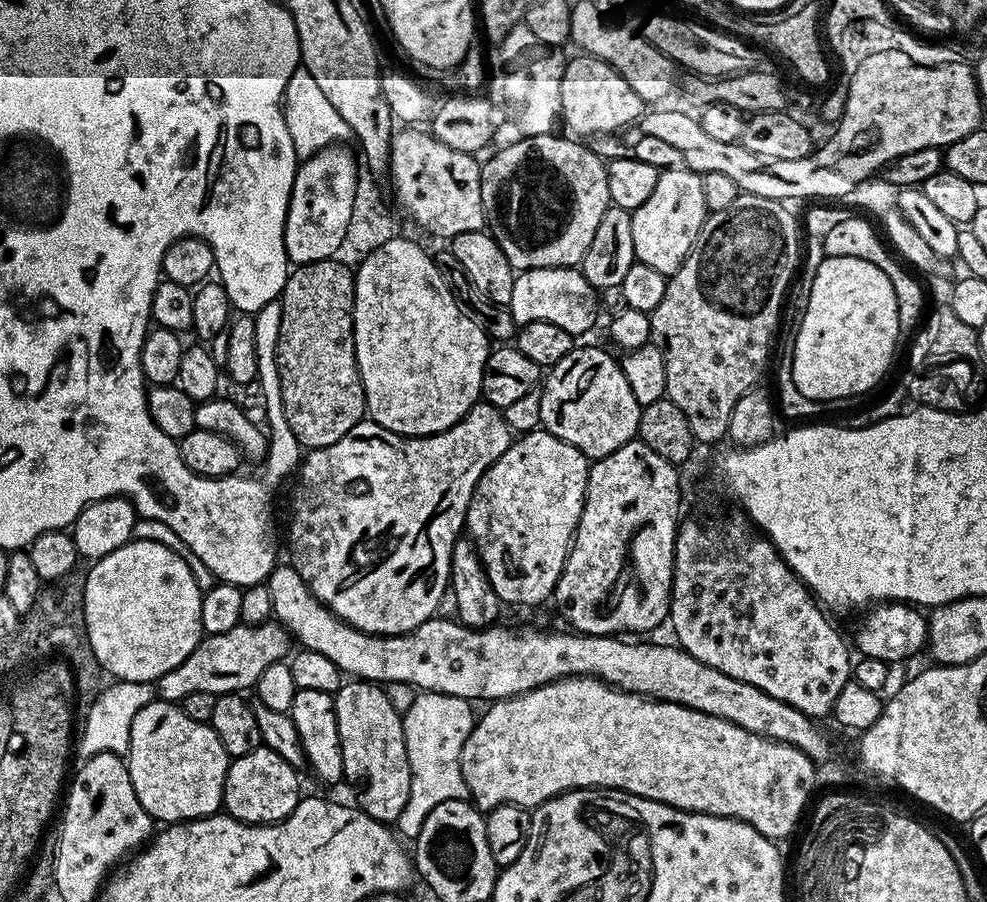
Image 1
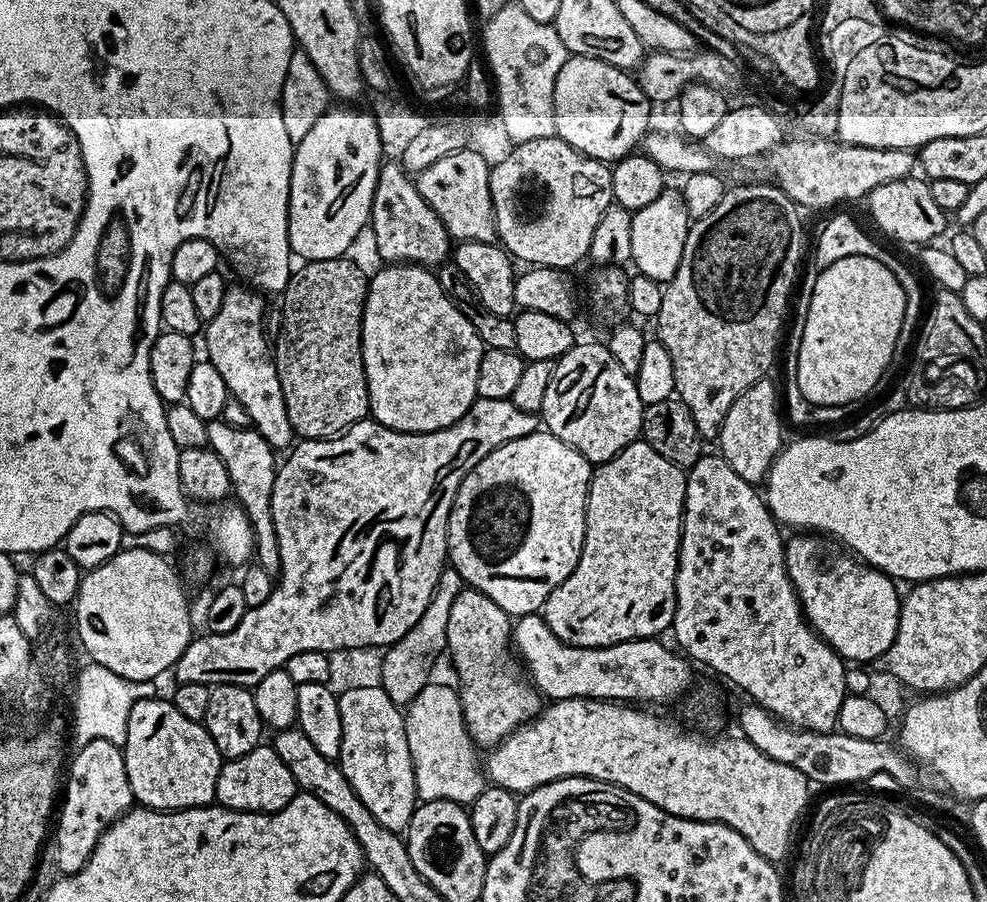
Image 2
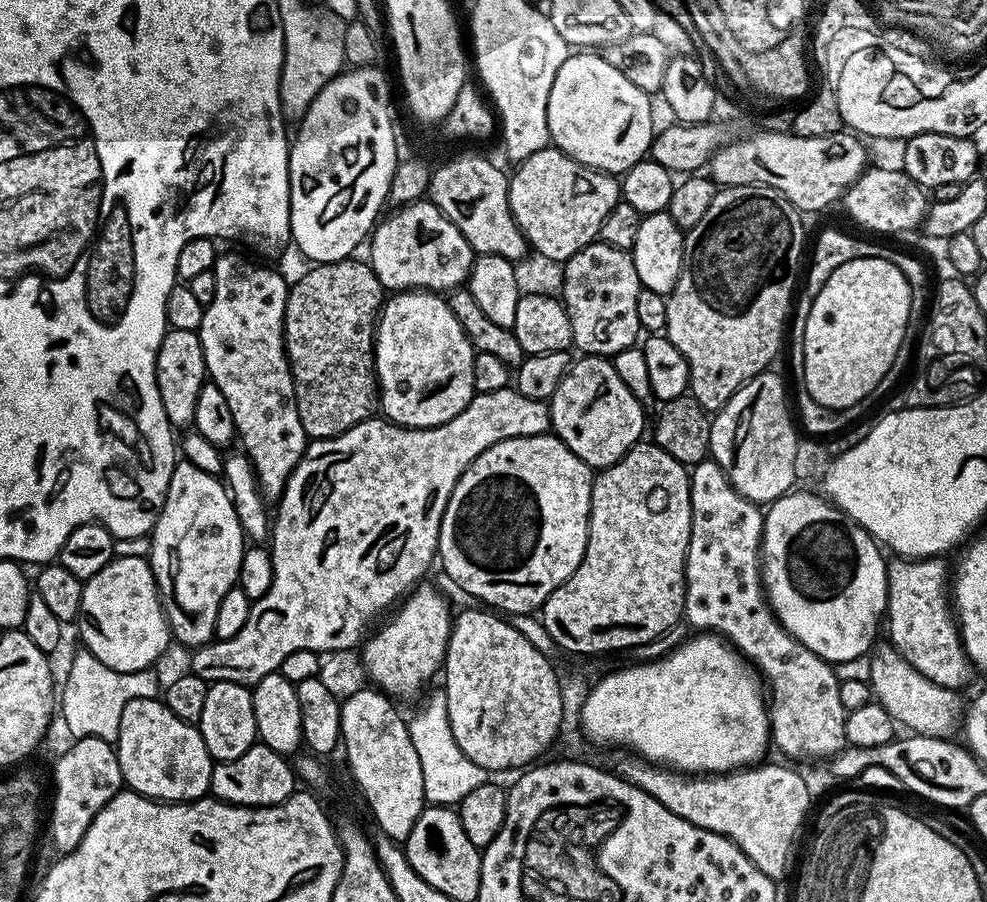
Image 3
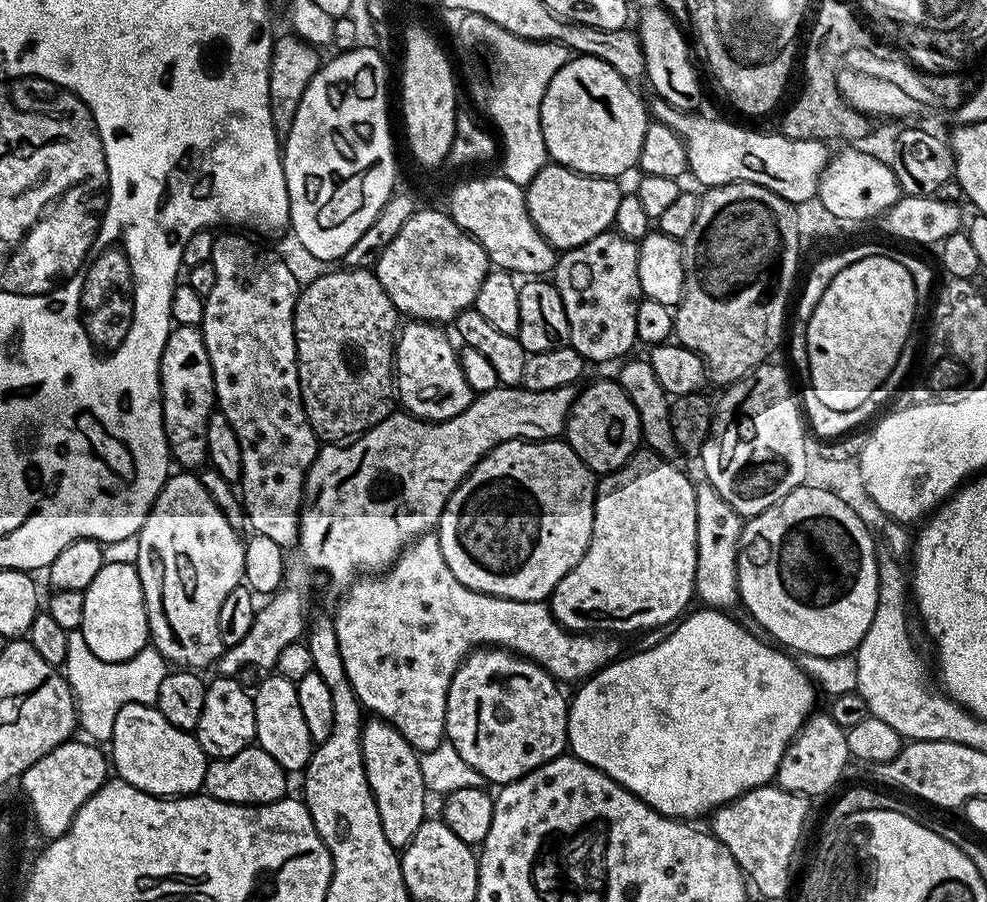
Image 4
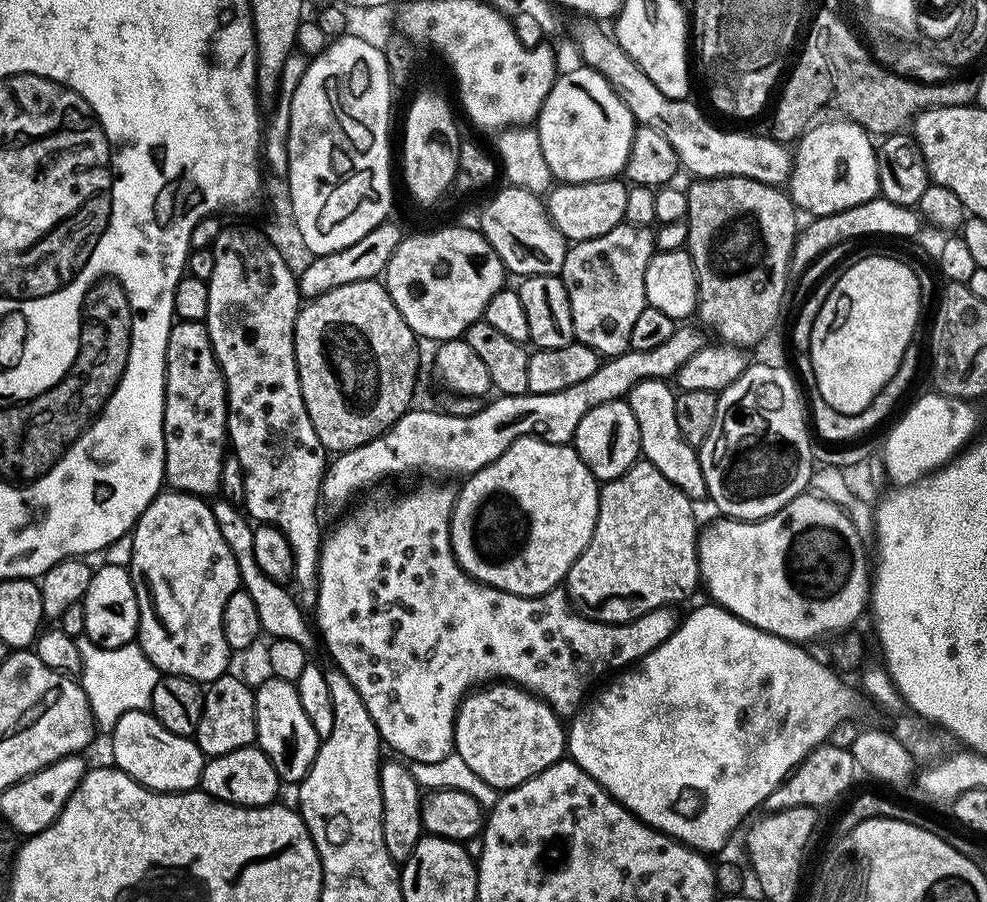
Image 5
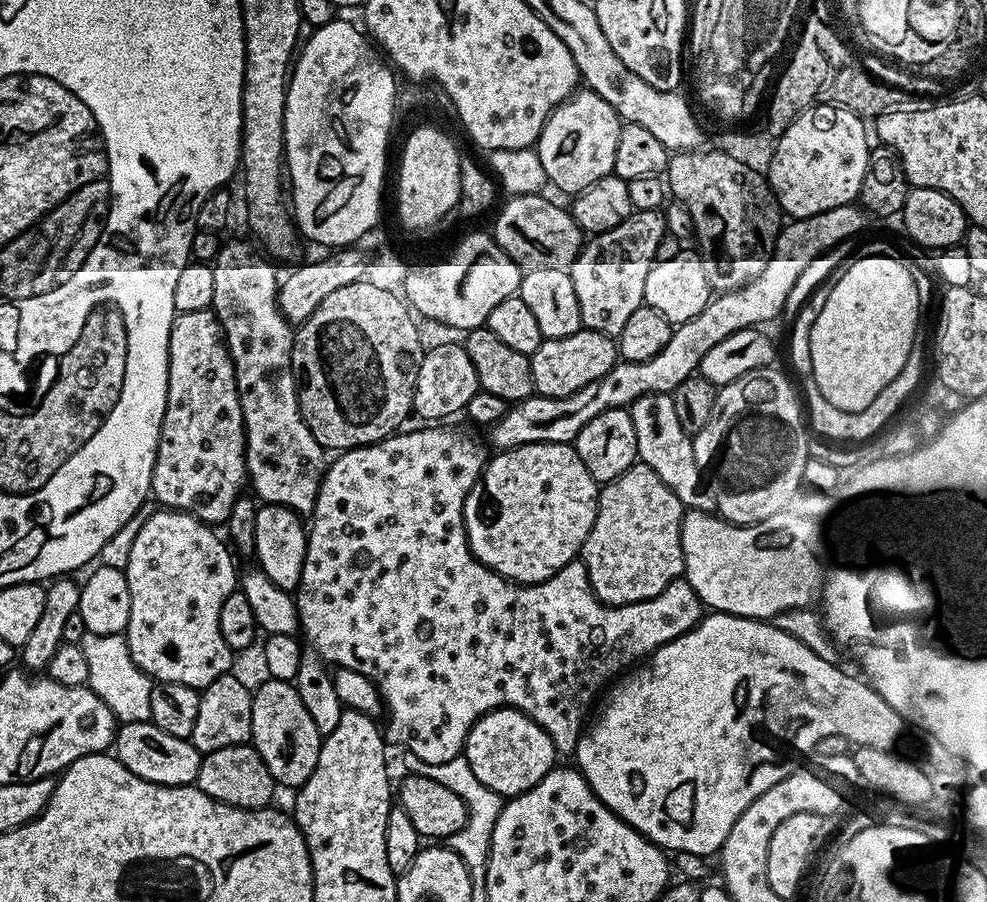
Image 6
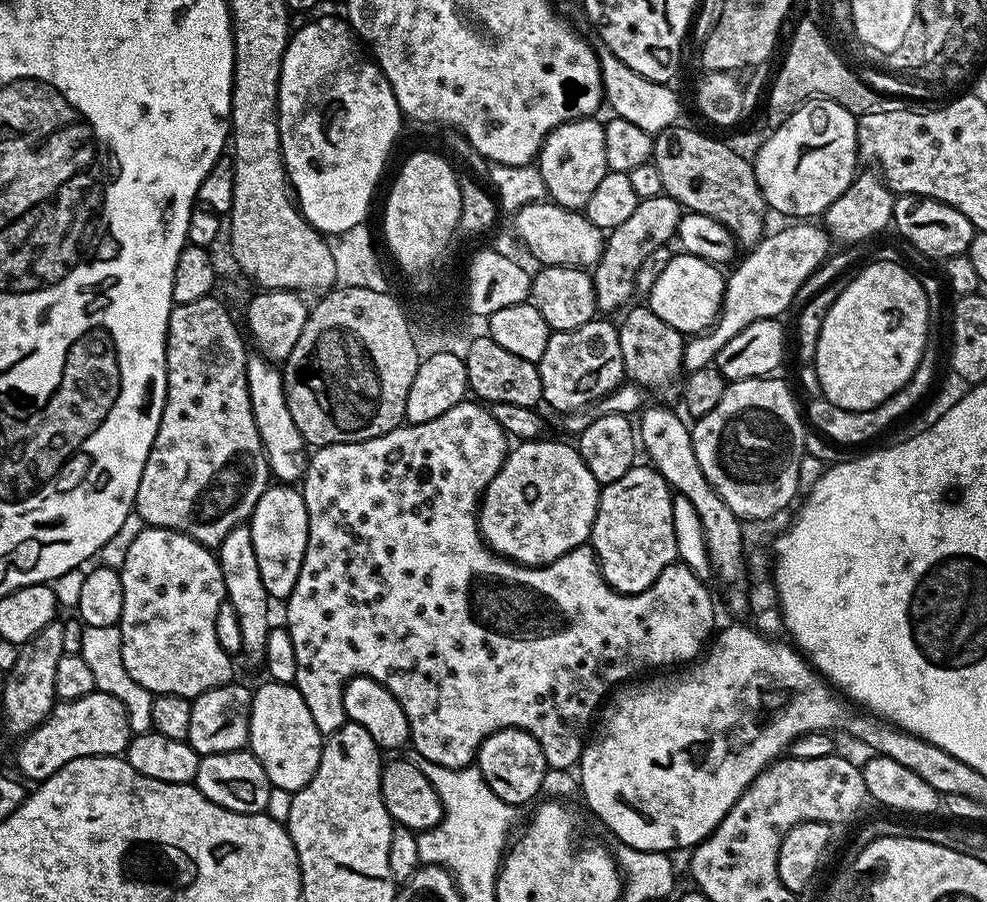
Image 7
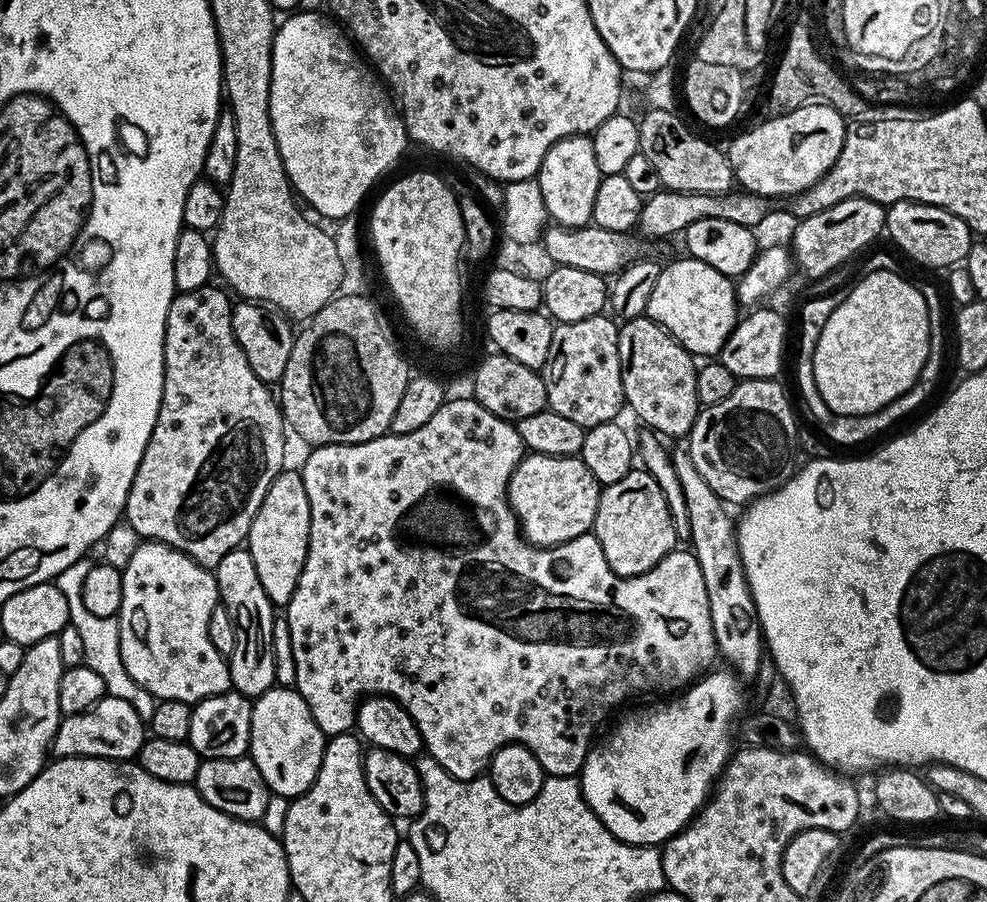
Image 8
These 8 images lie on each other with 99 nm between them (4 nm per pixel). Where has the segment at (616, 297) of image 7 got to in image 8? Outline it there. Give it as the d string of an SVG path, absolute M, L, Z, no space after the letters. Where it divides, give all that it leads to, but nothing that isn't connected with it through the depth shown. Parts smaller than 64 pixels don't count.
M661 190L645 199L640 211L638 232L652 240L663 236L683 233L698 218L726 218L726 222L738 222L738 226L755 229L768 216L769 197L753 192L733 190L722 194L694 194L693 192L673 192Z

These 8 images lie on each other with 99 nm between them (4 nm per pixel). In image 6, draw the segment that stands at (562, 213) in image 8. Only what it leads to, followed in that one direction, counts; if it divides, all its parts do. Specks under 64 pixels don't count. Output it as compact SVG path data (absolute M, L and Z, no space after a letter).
M591 90L573 92L569 99L552 111L534 145L536 153L542 158L542 170L546 170L548 184L560 192L575 194L613 175L614 149L618 147L621 123L610 102L598 94Z

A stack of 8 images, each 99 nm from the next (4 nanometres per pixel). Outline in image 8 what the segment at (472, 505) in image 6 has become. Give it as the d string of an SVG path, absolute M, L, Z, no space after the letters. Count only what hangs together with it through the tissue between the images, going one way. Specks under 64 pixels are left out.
M533 452L521 459L508 483L508 505L520 521L522 535L538 548L553 548L593 531L601 484L579 456Z

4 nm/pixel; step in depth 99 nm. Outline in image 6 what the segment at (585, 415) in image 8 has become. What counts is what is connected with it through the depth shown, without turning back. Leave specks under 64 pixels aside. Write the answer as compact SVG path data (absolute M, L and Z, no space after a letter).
M581 327L579 332L570 334L566 338L544 339L530 359L536 387L535 395L566 398L582 390L582 386L598 382L602 374L606 374L618 363L618 344L613 337Z

